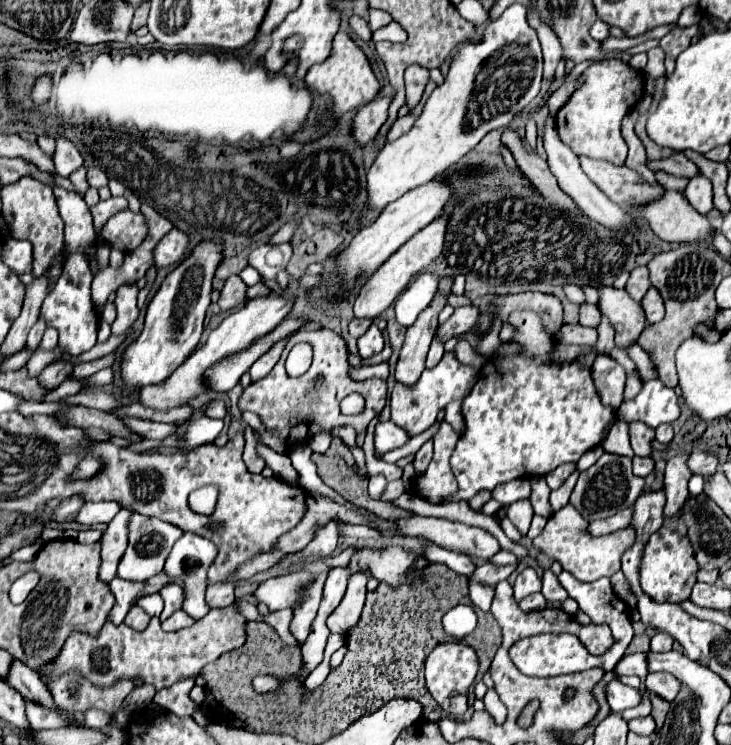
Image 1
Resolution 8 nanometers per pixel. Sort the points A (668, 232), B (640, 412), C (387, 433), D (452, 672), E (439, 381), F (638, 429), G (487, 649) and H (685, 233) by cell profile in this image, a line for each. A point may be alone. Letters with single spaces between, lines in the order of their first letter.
A H
B
C
D
E
F
G

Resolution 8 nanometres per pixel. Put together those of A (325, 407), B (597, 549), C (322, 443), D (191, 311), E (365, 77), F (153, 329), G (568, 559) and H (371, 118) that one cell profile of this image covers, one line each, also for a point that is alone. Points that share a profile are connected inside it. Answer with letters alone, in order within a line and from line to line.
A
B G
C
D F
E
H

